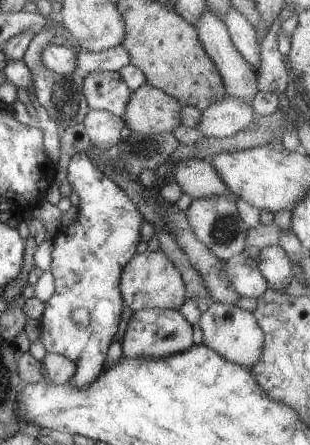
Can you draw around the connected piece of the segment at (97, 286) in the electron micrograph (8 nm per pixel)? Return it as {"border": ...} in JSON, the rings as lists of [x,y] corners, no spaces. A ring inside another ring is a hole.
{"border":[[[77,152],[71,156],[67,179],[70,187],[79,196],[78,217],[72,225],[62,227],[52,239],[50,270],[55,280],[55,289],[53,295],[44,303],[45,309],[39,319],[38,339],[47,354],[61,354],[75,363],[75,373],[68,383],[77,389],[85,389],[104,372],[107,350],[117,333],[123,311],[124,301],[119,289],[121,272],[127,262],[137,254],[141,225],[146,219],[140,207],[125,193],[125,190],[91,163],[85,153]],[[79,307],[87,308],[90,313],[91,319],[86,327],[75,325],[71,319],[73,310]]]}

